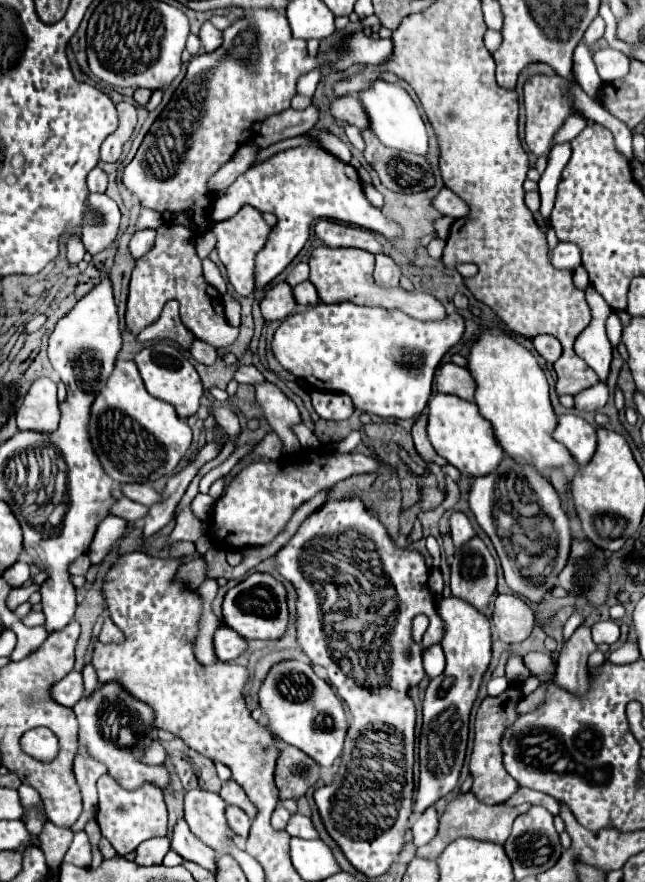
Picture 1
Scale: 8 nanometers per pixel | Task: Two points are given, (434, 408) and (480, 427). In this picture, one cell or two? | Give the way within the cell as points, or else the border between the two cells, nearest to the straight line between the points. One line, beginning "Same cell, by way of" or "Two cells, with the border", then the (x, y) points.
Same cell, by way of (458, 420)

